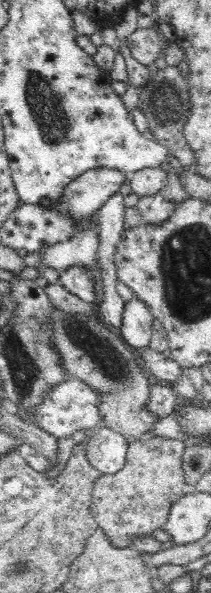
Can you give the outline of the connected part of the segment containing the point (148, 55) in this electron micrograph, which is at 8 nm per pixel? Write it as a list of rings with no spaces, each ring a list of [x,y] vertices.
[[[156,26],[139,28],[129,35],[126,46],[130,49],[133,58],[143,66],[153,64],[159,58],[159,52],[166,42]]]

